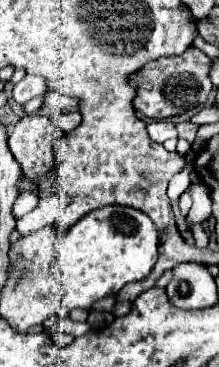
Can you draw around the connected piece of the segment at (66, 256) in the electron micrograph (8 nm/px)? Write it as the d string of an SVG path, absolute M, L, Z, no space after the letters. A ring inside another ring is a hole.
M109 205L79 219L57 245L51 273L65 287L65 297L57 313L65 319L71 309L89 309L91 303L119 293L127 283L141 281L157 263L157 231L151 219L131 207Z

